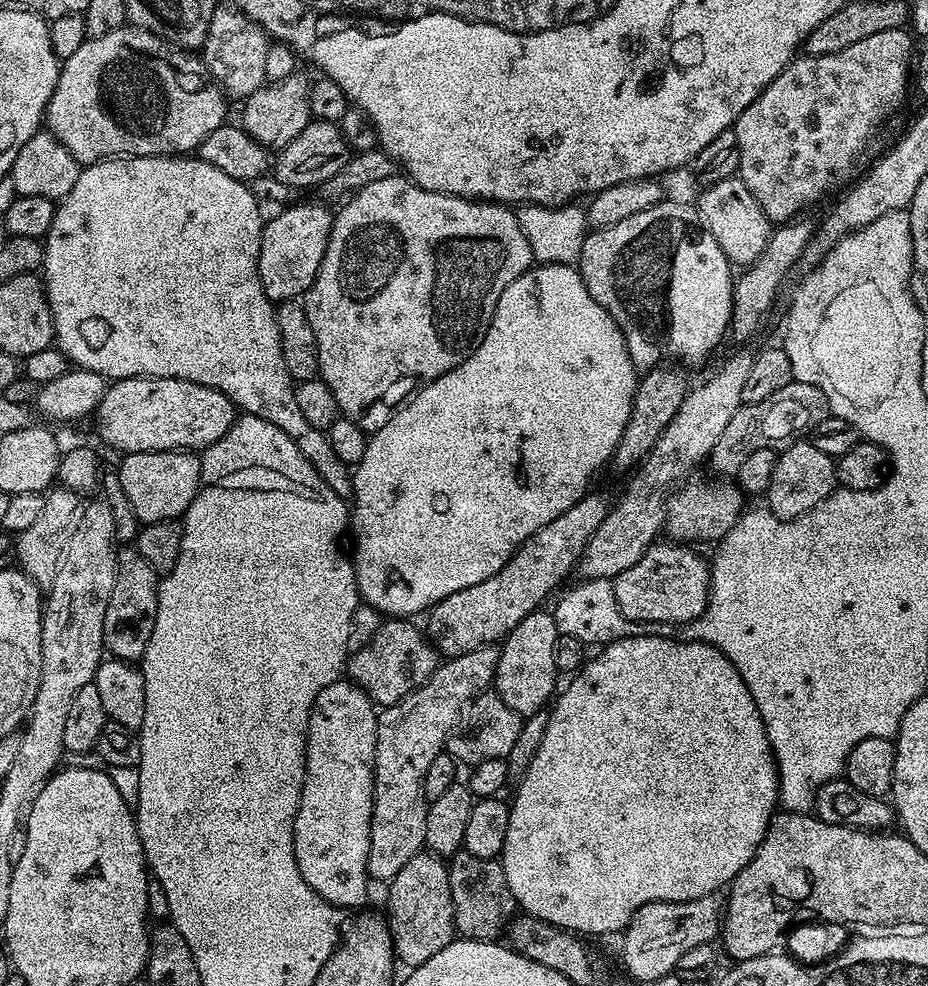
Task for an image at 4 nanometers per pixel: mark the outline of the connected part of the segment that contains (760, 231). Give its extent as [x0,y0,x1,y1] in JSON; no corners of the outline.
[694,176,774,264]

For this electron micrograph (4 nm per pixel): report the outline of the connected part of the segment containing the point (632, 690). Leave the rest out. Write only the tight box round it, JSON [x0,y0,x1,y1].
[502,634,780,938]

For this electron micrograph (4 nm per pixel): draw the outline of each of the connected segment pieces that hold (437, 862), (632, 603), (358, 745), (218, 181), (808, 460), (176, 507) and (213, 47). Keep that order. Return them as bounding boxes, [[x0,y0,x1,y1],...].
[[386,850,457,970],[614,542,710,624],[292,678,377,910],[42,154,352,498],[766,438,836,520],[118,451,200,525],[202,6,269,98]]

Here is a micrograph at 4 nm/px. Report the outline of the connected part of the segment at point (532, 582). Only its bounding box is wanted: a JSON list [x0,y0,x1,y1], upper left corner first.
[426,490,610,658]

